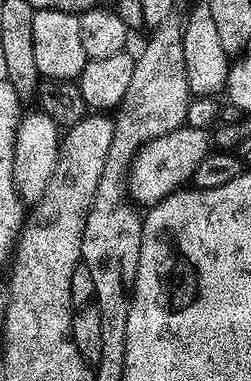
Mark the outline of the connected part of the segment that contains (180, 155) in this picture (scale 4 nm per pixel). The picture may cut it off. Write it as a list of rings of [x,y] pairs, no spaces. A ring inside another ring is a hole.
[[[185,125],[162,137],[154,137],[136,152],[126,176],[126,191],[131,202],[144,209],[158,205],[165,197],[191,180],[192,174],[209,153],[210,135],[202,129]]]

